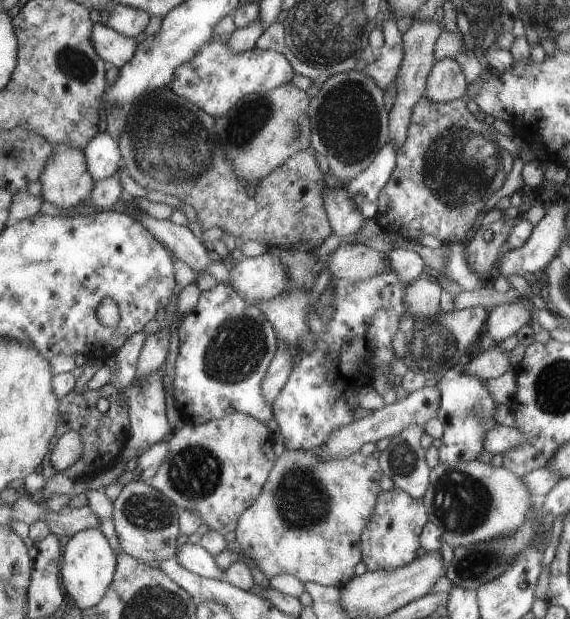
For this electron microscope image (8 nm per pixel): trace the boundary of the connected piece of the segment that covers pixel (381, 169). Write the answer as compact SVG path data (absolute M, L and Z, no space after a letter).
M386 140L368 169L345 186L346 197L357 205L364 217L374 217L378 211L379 191L394 169L396 150L392 140Z

